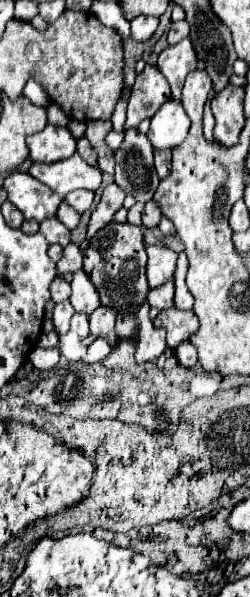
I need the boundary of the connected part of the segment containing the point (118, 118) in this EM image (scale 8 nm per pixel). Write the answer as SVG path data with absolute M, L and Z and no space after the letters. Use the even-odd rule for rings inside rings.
M126 86L126 88L122 90L122 94L120 94L120 102L116 104L116 110L114 110L114 114L112 114L112 126L114 126L114 130L124 130L128 96L130 96L130 86Z

